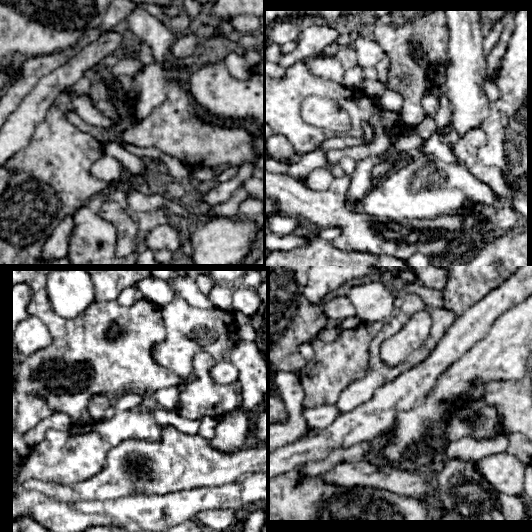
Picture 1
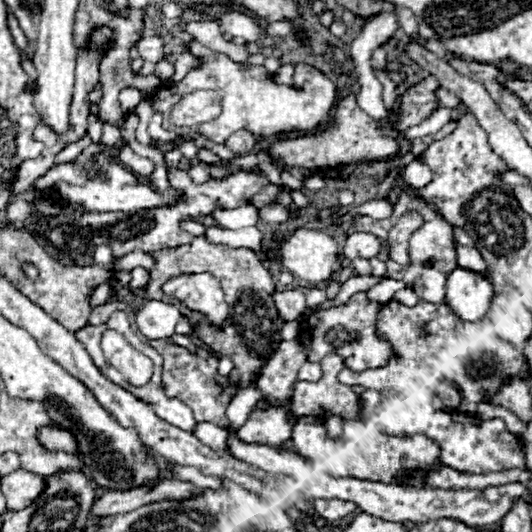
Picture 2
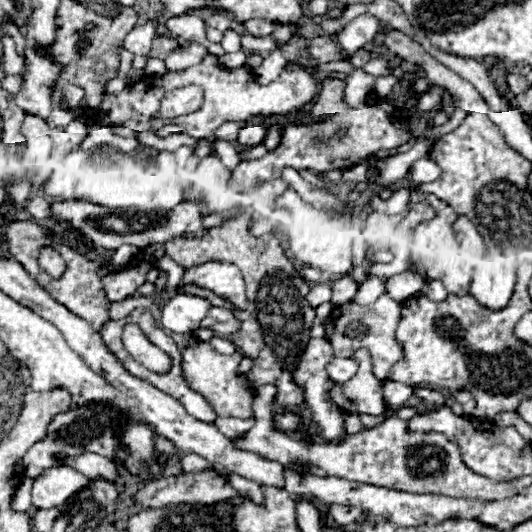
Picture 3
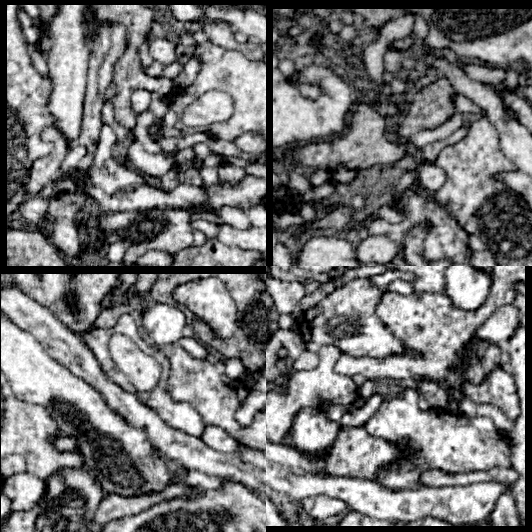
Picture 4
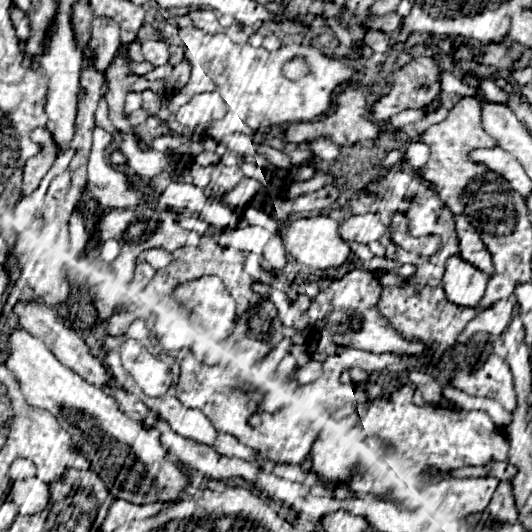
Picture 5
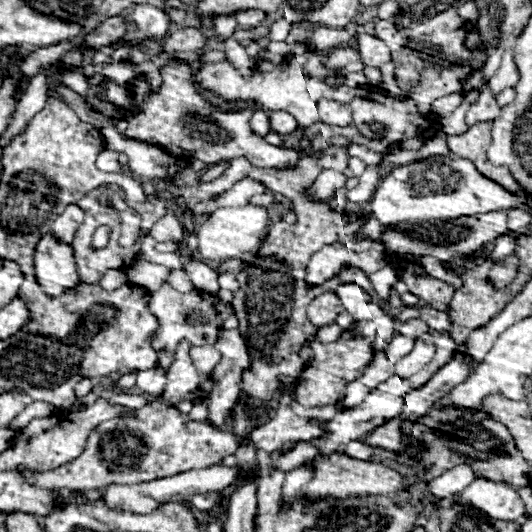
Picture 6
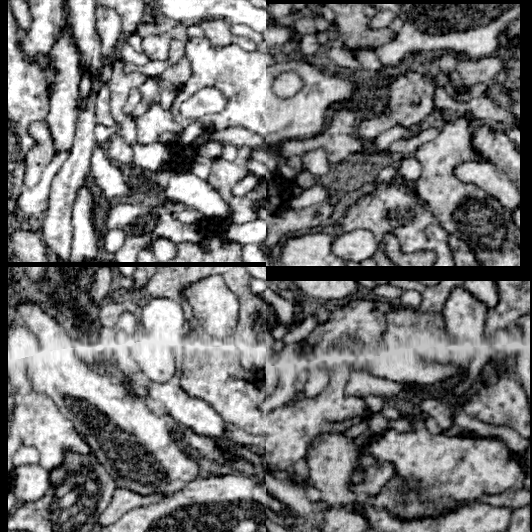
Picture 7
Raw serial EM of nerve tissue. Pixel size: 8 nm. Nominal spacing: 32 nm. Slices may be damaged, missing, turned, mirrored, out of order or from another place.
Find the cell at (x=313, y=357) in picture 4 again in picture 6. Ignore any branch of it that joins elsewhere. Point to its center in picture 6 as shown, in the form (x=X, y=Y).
(x=204, y=359)

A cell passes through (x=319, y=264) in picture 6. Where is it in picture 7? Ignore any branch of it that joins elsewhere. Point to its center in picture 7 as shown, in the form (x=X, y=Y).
(x=218, y=309)

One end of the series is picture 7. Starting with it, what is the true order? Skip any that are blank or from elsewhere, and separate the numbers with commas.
7, 5, 4, 2, 1, 3, 6

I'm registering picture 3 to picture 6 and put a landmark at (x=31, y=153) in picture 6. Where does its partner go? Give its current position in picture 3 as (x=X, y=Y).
(x=501, y=163)

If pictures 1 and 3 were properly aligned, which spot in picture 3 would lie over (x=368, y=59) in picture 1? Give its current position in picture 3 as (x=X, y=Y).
(x=138, y=48)

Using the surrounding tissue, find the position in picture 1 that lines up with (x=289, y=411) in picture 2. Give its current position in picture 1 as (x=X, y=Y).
(x=248, y=411)

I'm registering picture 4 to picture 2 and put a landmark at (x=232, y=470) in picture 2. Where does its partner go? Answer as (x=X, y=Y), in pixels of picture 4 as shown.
(x=239, y=472)

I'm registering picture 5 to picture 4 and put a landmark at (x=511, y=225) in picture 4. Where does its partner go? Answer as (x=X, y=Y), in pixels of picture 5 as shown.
(x=493, y=203)

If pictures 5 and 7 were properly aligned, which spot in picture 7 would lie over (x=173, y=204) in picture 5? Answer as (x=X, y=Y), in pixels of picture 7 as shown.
(x=174, y=196)

